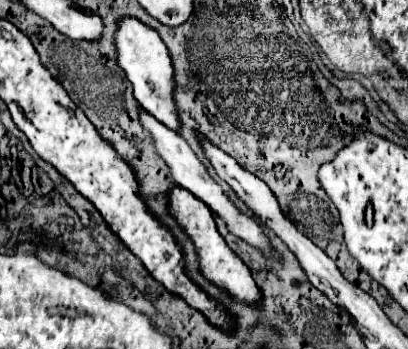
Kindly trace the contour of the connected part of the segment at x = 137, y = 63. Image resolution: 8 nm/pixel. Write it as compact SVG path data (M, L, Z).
M132 16L118 18L116 32L114 32L114 48L116 48L116 62L126 72L126 78L132 82L134 98L138 100L138 104L154 118L158 118L162 124L166 124L170 130L178 130L178 118L172 102L174 68L172 68L168 48L160 40L158 32L148 24L140 22L138 18Z

